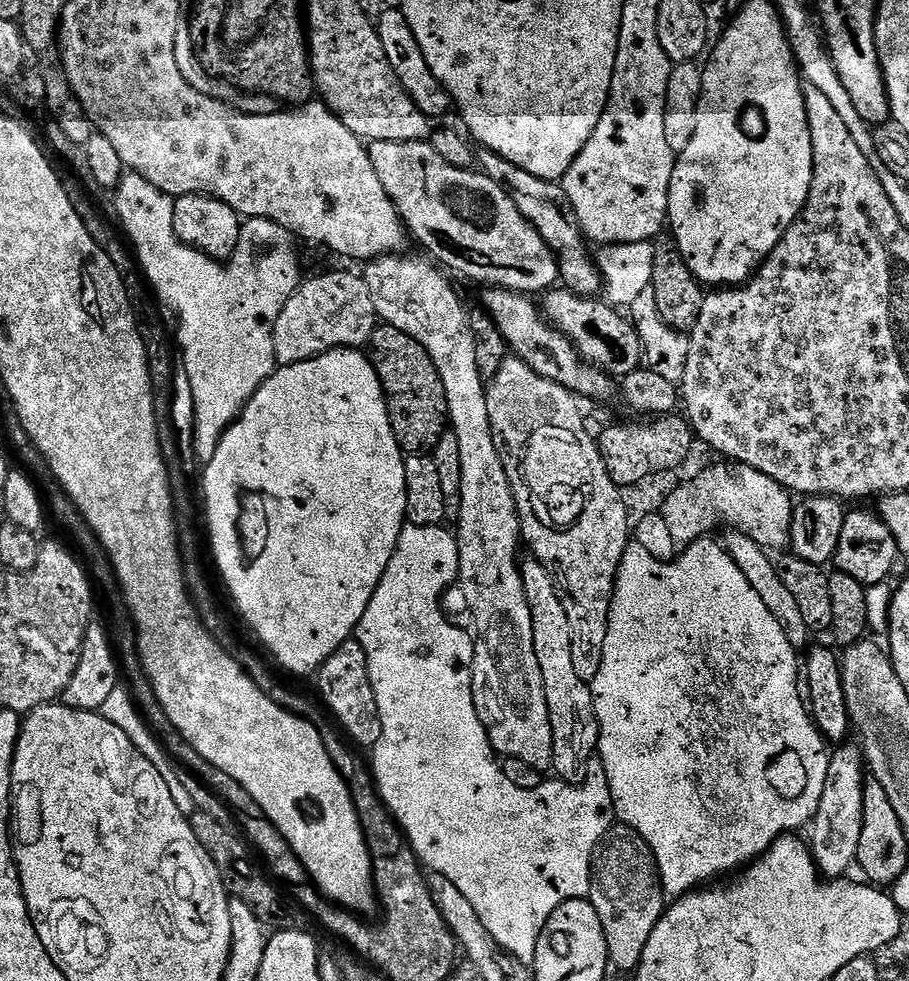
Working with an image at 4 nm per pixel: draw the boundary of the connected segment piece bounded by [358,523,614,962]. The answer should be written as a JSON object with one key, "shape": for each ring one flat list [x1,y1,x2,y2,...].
{"shape":[[409,523,400,532,400,541,396,543,396,552,390,558,388,568,380,579,372,601,368,603,366,614,362,614,358,629,358,639,364,647,364,659,368,673,368,683,372,686,372,694,382,722,382,738,371,749,370,771,385,807,391,812,395,822,402,829,407,843,410,845,421,865,429,873,437,872,445,875,466,896,474,906,486,930,492,936,497,947,509,957,516,957,525,962,536,959,536,947,544,932,546,922,567,900,585,899,594,888,594,857,614,824,612,795,606,778,606,770,599,758,588,764,588,775,583,782,569,782,559,778,545,779,534,790,522,790,522,786,514,786,510,778,506,778,501,761,488,740,488,732,476,708,476,696,472,692,472,663,476,657,476,645,473,637,463,632,456,624,451,624,440,609,440,595,457,583,460,574,460,546,455,535,444,526,421,526]]}

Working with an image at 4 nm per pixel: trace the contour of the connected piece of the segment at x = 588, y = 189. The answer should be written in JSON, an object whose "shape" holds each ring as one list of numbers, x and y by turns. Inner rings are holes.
{"shape":[[649,10,644,16,644,24,640,24,635,28,634,25,625,23,620,29,620,46,616,49,616,69,612,75,612,89,608,95,608,106,604,117,598,122,598,126,594,130,594,134,586,142,586,146,580,151,580,156,570,166,570,170,564,175,562,187,564,193,568,195,570,206,574,206,574,214,580,223,580,230,584,233,589,241,592,240,596,246,620,243,642,243,644,241,655,241,655,236,660,231,665,231,666,221,668,219,668,184,672,180,672,172,676,168,677,160,668,160,668,149,664,148,664,126,666,120,662,124,660,121,666,118,666,109,668,106,668,83,672,77,674,62,666,54,666,50,662,50,662,46,656,37,656,14,655,11]]}

